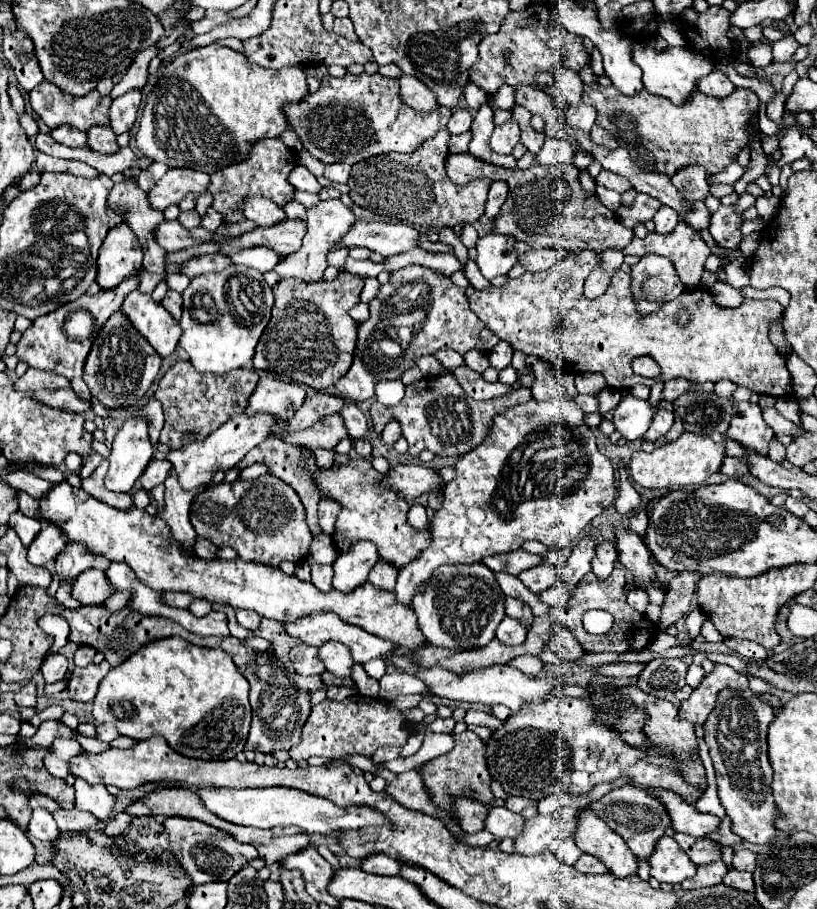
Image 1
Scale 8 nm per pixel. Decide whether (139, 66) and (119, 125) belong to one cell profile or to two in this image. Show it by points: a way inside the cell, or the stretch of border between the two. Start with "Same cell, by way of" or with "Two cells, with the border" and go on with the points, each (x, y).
Two cells, with the border (112, 99), (116, 99), (117, 97), (123, 96), (124, 94), (131, 92), (131, 89), (141, 89)

